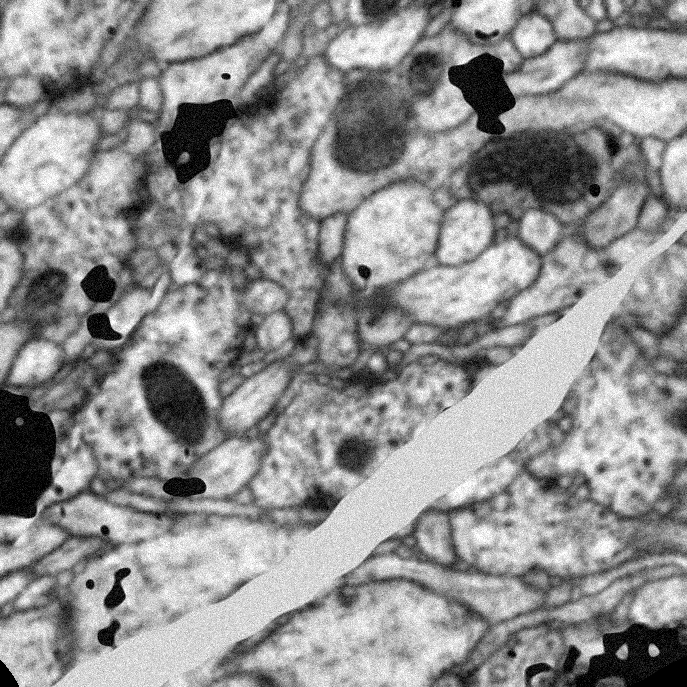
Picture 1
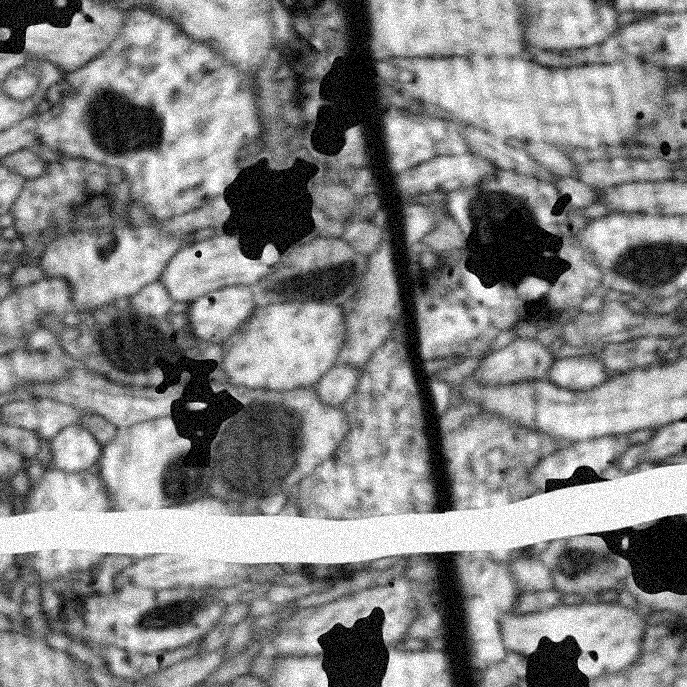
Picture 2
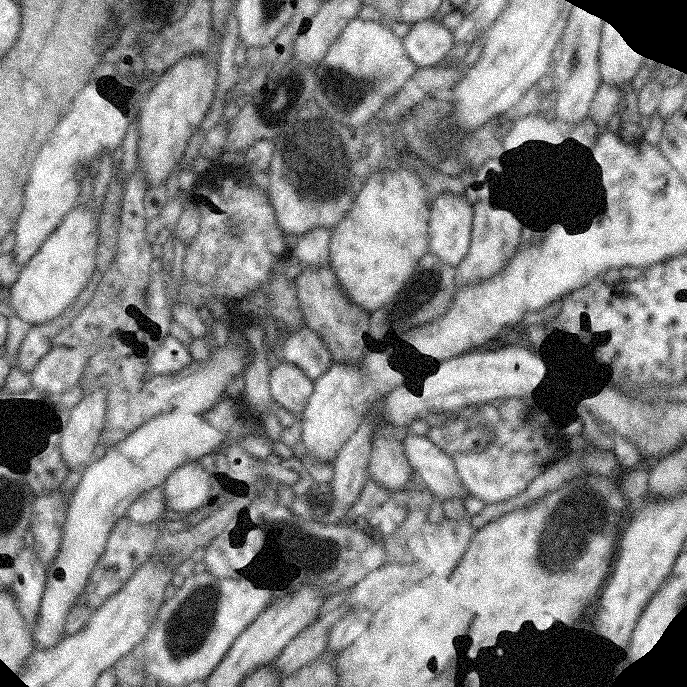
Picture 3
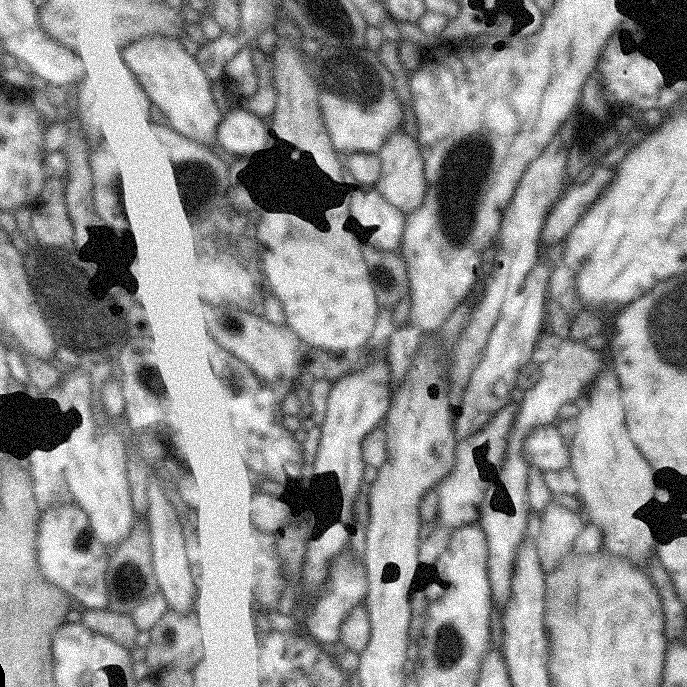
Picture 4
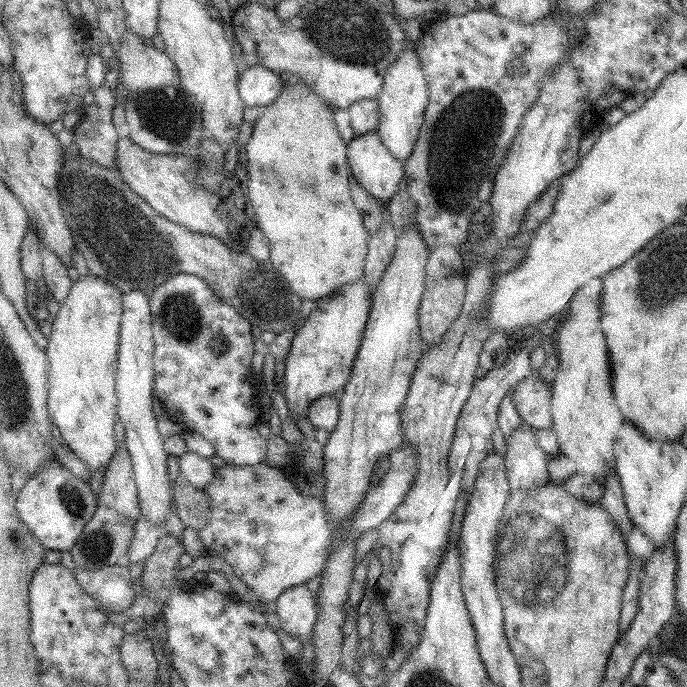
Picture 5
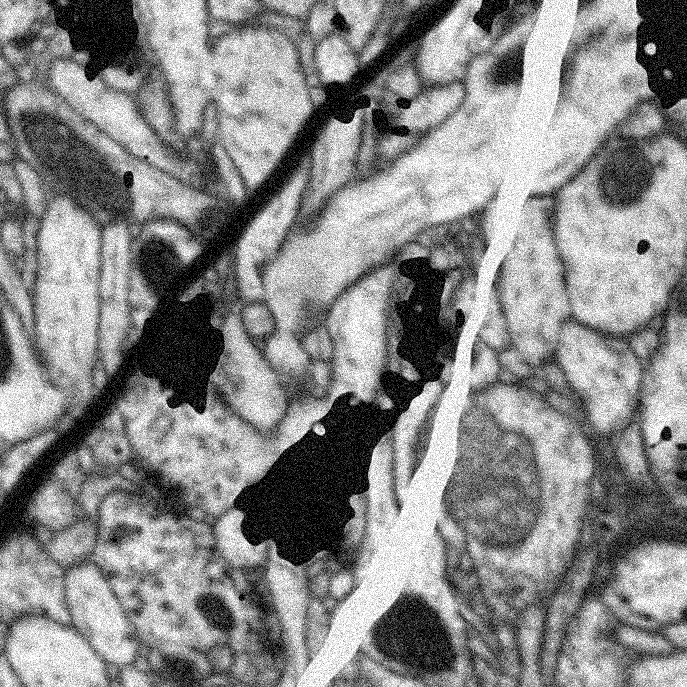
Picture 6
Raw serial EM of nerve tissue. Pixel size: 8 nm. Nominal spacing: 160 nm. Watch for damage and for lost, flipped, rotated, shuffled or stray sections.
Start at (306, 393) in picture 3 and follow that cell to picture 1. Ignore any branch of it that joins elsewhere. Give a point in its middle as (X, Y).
(275, 330)

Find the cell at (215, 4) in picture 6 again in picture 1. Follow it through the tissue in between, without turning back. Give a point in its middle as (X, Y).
(534, 37)

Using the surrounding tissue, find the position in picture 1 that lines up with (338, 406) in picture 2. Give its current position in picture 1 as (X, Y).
(331, 196)

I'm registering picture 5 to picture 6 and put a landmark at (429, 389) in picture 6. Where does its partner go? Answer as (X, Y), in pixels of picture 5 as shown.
(498, 475)

